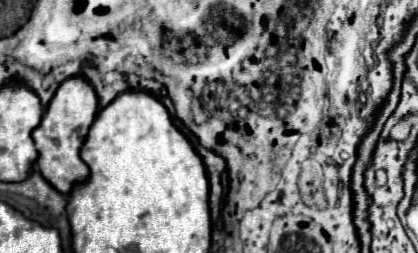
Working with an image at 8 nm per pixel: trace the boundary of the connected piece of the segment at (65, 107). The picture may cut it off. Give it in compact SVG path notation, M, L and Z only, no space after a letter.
M72 76L60 82L56 94L52 96L40 126L34 130L34 142L38 150L36 166L40 174L60 192L68 194L76 182L82 182L88 178L88 166L80 158L80 148L82 142L86 140L88 128L94 122L98 114L98 96L94 92L94 86L82 78L82 76Z

